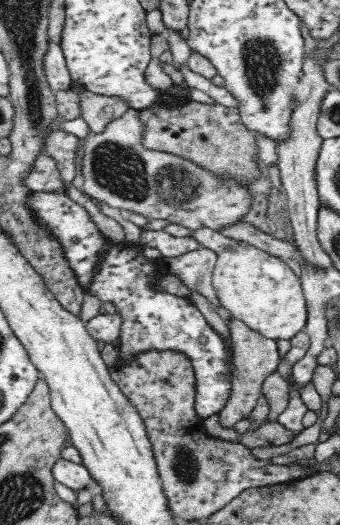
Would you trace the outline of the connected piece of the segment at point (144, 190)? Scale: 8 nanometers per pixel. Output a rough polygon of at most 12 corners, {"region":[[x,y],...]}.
{"region":[[136,109],[83,134],[83,191],[223,233],[248,185],[147,149]]}

